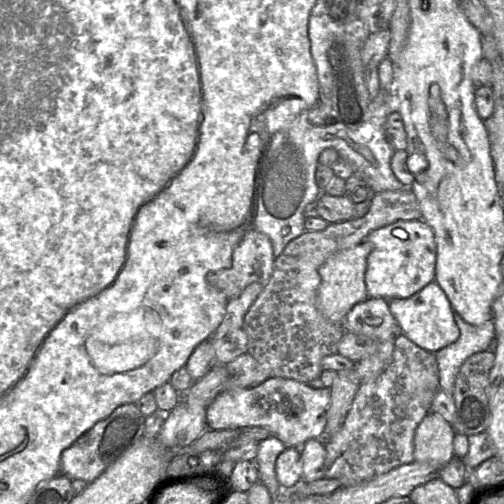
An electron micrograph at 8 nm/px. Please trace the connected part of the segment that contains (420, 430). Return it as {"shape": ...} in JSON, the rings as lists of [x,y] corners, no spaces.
{"shape":[[[430,412],[418,425],[414,436],[414,459],[443,467],[454,456],[454,437],[452,425],[439,414]]]}

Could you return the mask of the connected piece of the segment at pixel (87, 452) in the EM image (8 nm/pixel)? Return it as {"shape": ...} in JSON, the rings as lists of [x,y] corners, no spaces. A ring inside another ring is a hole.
{"shape":[[[136,403],[118,406],[108,417],[98,421],[61,454],[61,473],[70,479],[91,483],[127,449],[144,436],[145,416]]]}

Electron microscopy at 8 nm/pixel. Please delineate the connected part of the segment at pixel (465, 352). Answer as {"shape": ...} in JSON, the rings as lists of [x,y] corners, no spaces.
{"shape":[[[454,312],[454,320],[460,331],[459,339],[435,353],[440,389],[450,395],[453,395],[455,380],[464,362],[476,353],[487,351],[491,341],[495,339],[493,319],[474,326]]]}

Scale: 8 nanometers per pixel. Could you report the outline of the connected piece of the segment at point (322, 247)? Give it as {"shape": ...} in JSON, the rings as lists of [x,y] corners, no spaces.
{"shape":[[[411,188],[398,191],[374,192],[369,211],[359,219],[329,224],[323,231],[305,232],[293,239],[284,251],[274,261],[274,269],[268,284],[259,294],[244,318],[244,327],[248,337],[248,353],[263,367],[268,367],[271,377],[286,378],[308,384],[320,377],[323,369],[321,360],[324,357],[337,354],[338,344],[346,332],[345,323],[328,320],[316,305],[318,287],[320,285],[319,268],[332,254],[352,248],[377,229],[398,221],[421,220],[422,212],[416,195]]]}

